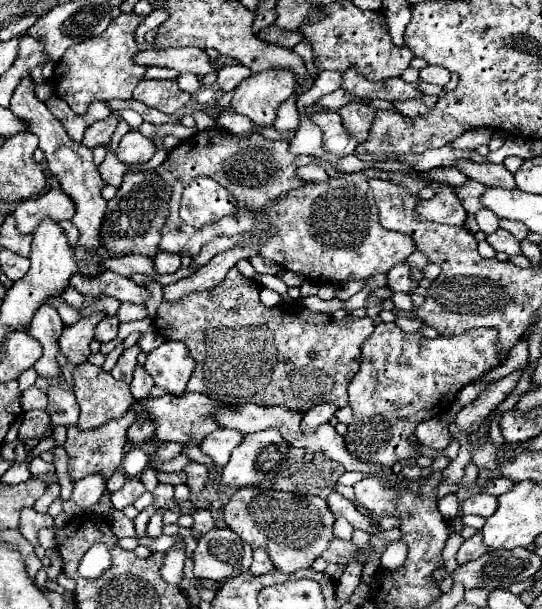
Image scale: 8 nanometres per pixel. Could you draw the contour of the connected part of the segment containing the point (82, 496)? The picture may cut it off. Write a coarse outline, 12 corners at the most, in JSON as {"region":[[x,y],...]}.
{"region":[[86,476],[74,484],[72,500],[82,510],[106,492],[106,478]]}

